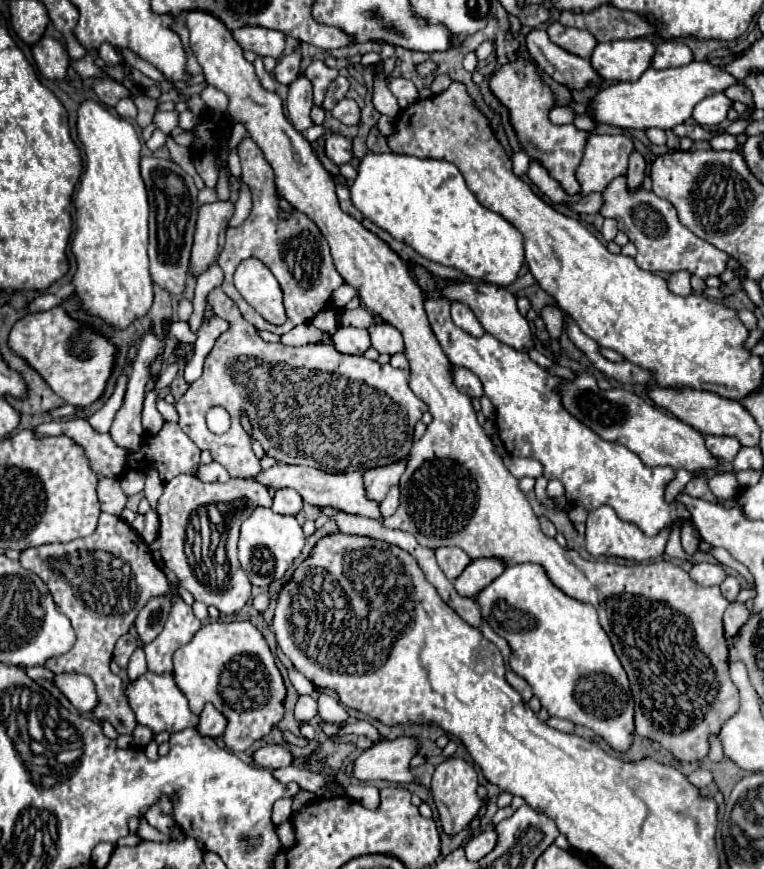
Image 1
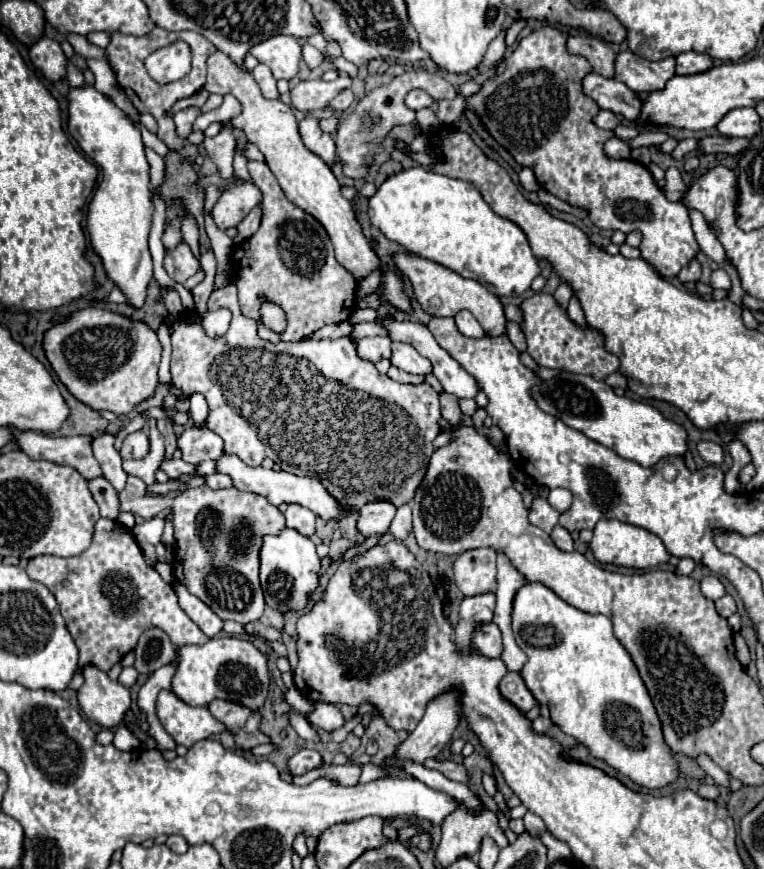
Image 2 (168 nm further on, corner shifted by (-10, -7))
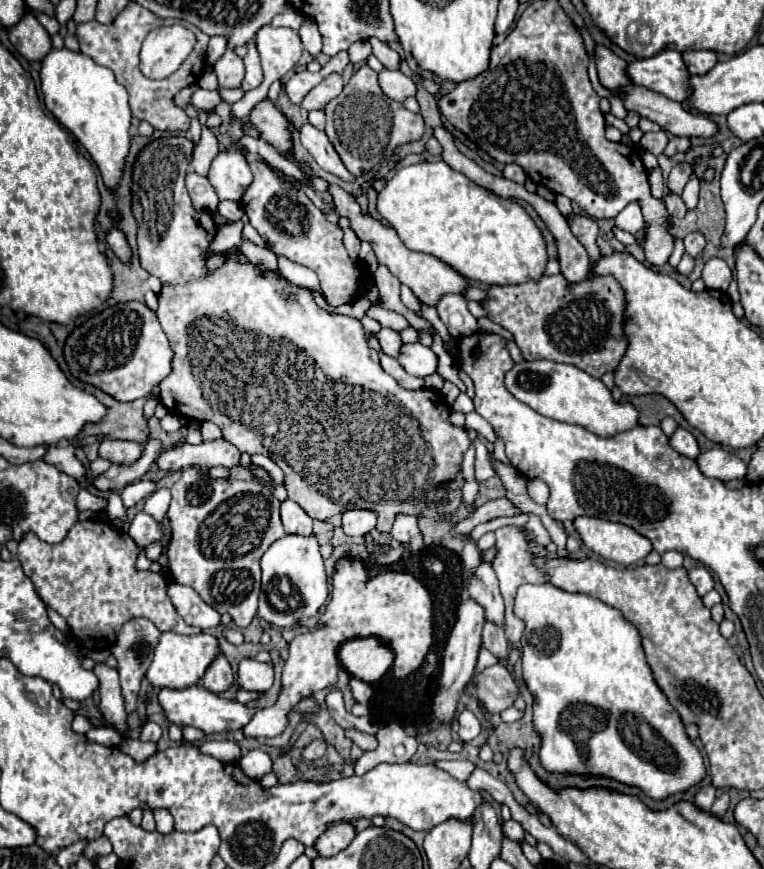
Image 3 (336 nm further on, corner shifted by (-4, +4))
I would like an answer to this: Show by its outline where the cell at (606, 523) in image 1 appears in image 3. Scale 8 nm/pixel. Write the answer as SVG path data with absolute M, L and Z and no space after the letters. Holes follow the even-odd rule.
M578 517L574 519L574 529L590 551L620 565L634 565L652 551L652 543L646 537L622 523Z

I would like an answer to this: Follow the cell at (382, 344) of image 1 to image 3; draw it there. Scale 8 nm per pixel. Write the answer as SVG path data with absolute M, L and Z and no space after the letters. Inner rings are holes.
M406 343L398 355L398 361L406 373L414 377L428 377L436 373L438 367L438 357L430 347L424 347L422 343Z

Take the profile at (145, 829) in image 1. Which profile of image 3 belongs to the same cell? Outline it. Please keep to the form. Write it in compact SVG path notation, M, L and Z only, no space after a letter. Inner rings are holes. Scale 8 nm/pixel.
M158 809L154 811L154 821L156 821L156 831L160 833L170 833L174 829L174 819L166 809Z

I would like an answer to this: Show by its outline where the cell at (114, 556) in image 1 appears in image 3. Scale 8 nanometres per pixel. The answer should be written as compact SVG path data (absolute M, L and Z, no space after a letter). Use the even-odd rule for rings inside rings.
M100 521L76 523L66 539L56 545L40 541L34 533L26 533L18 543L18 561L34 583L36 593L66 619L86 649L110 649L120 627L132 617L146 617L160 631L176 631L182 635L200 633L198 627L186 625L176 613L166 593L164 577L136 569L138 553L140 549L130 535Z

